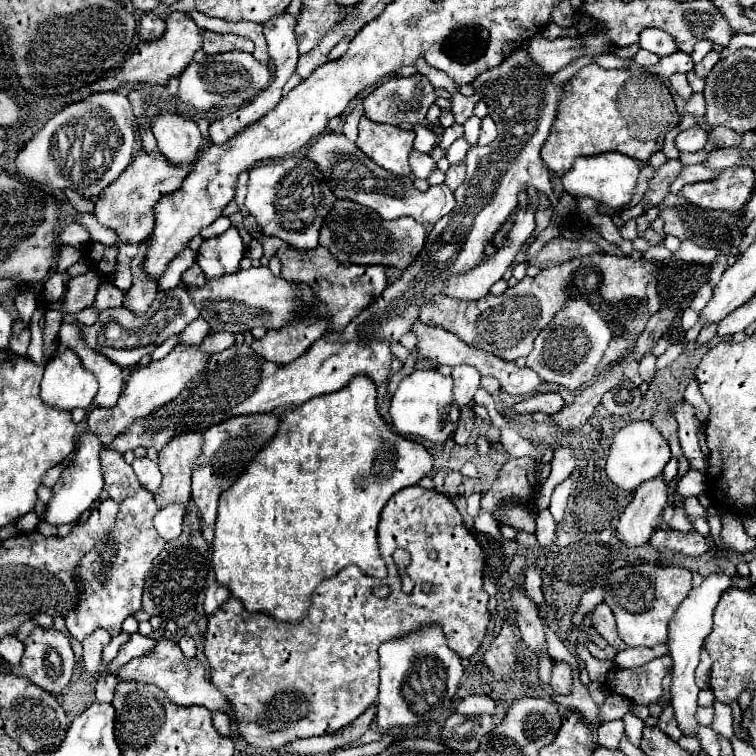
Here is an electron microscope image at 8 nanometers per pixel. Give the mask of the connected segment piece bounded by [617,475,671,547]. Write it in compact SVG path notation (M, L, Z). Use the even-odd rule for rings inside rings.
M659 475L655 481L645 481L635 489L631 505L625 509L617 523L617 537L625 547L641 547L649 541L651 533L659 527L661 513L669 501L669 485Z

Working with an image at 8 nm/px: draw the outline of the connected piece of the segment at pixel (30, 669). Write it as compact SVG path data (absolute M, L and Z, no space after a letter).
M35 627L33 633L25 639L25 653L19 665L21 675L27 675L31 683L39 685L41 689L49 691L49 693L63 693L69 685L71 679L71 671L73 671L73 663L75 663L75 655L73 655L73 647L71 641L65 633L53 629L43 629L43 627Z

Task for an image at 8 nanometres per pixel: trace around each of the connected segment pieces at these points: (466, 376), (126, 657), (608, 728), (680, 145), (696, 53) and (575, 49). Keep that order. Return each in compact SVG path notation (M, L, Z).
M459 365L459 367L453 367L451 377L455 379L455 401L459 403L459 407L471 403L479 387L481 373L471 365Z
M133 633L131 639L129 639L125 645L121 645L119 655L117 655L117 657L113 659L113 663L109 665L109 673L115 675L121 665L125 665L127 661L131 661L133 657L141 657L141 655L145 655L145 653L151 653L151 649L155 649L155 645L157 645L157 639L145 637L145 635L141 635L141 633Z
M615 719L611 723L601 723L597 729L597 739L599 739L601 747L617 749L621 737L623 737L623 721L621 719Z
M695 125L683 133L677 135L675 139L675 147L679 151L687 151L687 153L697 153L705 147L707 143L707 131L701 125Z
M701 40L696 43L694 51L691 54L692 61L697 64L705 55L713 49L713 44L708 40Z
M537 33L531 39L531 45L527 49L531 53L531 59L535 63L539 63L539 67L545 73L557 73L559 69L563 69L567 63L571 63L573 59L581 57L581 49L579 49L579 39L573 37L559 37L559 39L545 39L541 33Z

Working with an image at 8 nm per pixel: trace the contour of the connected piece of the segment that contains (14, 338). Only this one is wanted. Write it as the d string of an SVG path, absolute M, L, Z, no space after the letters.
M23 329L19 335L11 335L11 345L9 349L17 355L25 355L27 353L27 347L29 347L29 341L31 341L31 331L29 329Z

